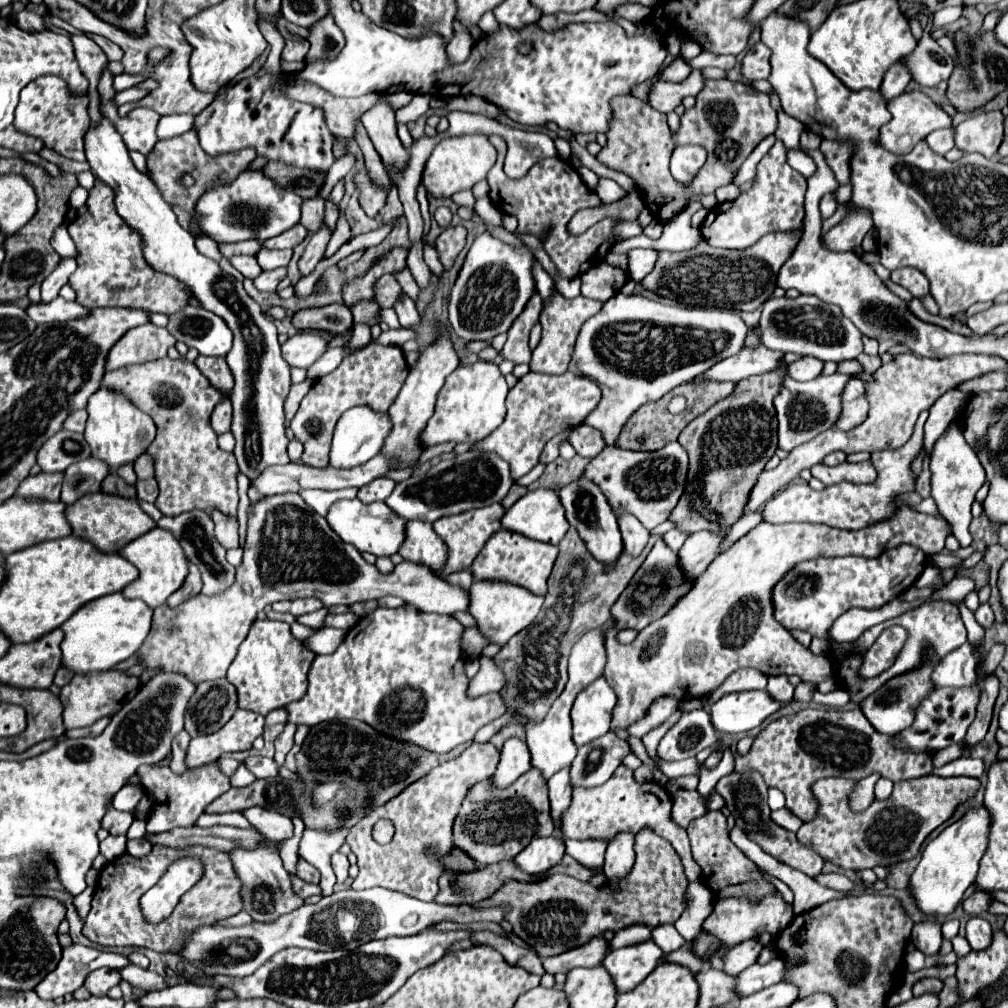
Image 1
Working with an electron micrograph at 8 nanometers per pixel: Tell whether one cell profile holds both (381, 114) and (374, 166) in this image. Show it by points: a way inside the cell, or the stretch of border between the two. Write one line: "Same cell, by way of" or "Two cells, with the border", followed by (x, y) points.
Two cells, with the border (360, 123), (364, 126), (375, 150), (377, 150), (378, 155), (381, 157), (388, 175), (391, 176)

